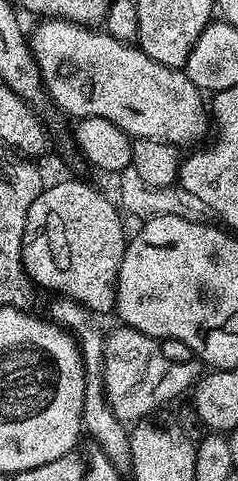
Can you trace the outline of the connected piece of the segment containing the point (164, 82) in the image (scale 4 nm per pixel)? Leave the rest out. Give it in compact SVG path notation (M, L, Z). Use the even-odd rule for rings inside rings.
M43 19L38 23L40 25L29 33L31 54L43 75L46 96L52 97L56 107L64 109L72 119L110 119L133 139L157 139L176 147L194 146L199 143L194 141L208 136L209 109L205 104L204 94L190 81L183 69L170 69L167 65L157 63L134 44L113 39L105 31L95 27L58 19Z

